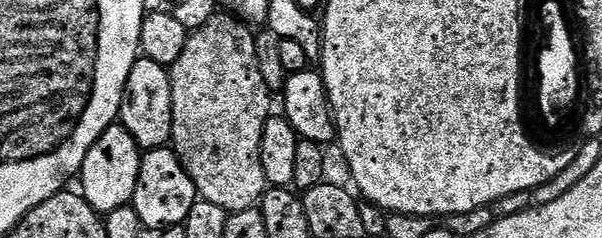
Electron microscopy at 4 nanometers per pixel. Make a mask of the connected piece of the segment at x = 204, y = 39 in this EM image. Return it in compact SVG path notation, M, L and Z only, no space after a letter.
M234 16L226 17L211 18L200 30L192 29L181 56L177 56L175 63L169 67L171 91L173 92L173 124L171 125L170 145L178 156L179 163L185 168L185 172L189 172L189 176L195 185L196 195L202 201L217 204L229 212L241 212L258 207L268 189L265 168L261 168L261 136L265 132L267 119L272 117L273 110L271 110L271 90L267 87L266 80L263 79L262 68L259 67L259 50L255 47L254 36L251 35L252 27Z

